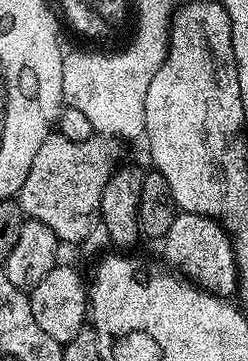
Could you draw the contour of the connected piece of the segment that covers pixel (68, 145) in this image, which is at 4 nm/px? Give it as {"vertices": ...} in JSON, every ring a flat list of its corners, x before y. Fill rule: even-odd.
{"vertices":[[53,133,42,141,42,149,34,155,34,161,30,165,30,173,26,173,26,181,20,186,18,202,27,218,46,225,56,234,61,244,80,243,92,231,92,218,97,218,103,190,110,181,113,171,118,167,116,158,120,155,121,145,112,137,93,137,82,141,66,141,59,133]]}

